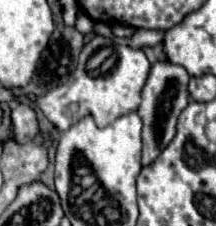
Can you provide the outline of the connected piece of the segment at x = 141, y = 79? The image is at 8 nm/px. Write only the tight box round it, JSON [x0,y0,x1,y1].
[35,36,151,132]

